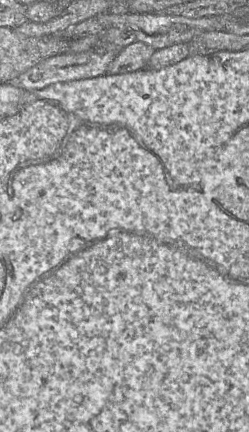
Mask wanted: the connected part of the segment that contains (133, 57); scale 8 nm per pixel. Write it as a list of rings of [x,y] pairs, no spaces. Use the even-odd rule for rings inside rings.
[[[134,42],[118,51],[106,74],[121,75],[147,67],[155,49],[142,42]]]

